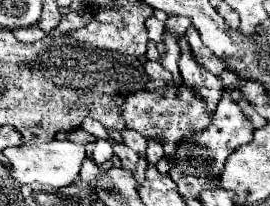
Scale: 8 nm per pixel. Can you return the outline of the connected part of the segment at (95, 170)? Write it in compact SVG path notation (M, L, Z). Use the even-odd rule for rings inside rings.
M88 143L86 149L88 149L88 157L86 157L84 167L82 167L82 173L80 173L80 177L82 177L80 181L84 181L84 183L88 183L88 181L92 181L92 179L96 179L98 175L104 173L104 171L102 171L98 165L94 165L92 159L90 159L90 157L92 157L92 153L90 153L90 151L92 151L92 143Z

